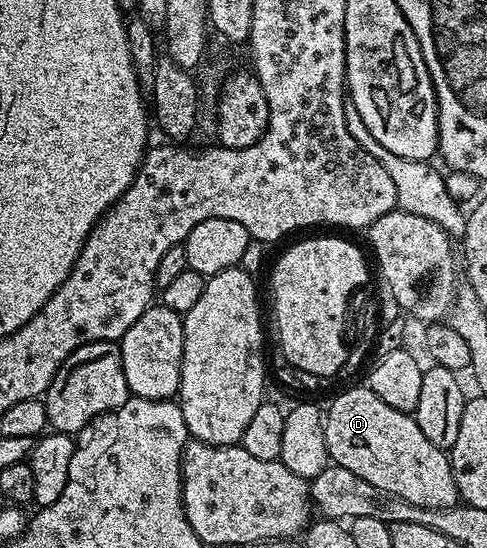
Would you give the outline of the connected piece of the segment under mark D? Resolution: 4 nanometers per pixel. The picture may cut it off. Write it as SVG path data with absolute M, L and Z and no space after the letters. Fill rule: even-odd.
M359 384L336 395L330 411L325 411L324 421L326 447L333 465L356 472L360 480L368 480L368 484L376 484L376 488L392 492L408 500L408 504L424 508L459 505L449 453L436 448L436 444L420 432L420 424L413 416L384 404L369 386Z

